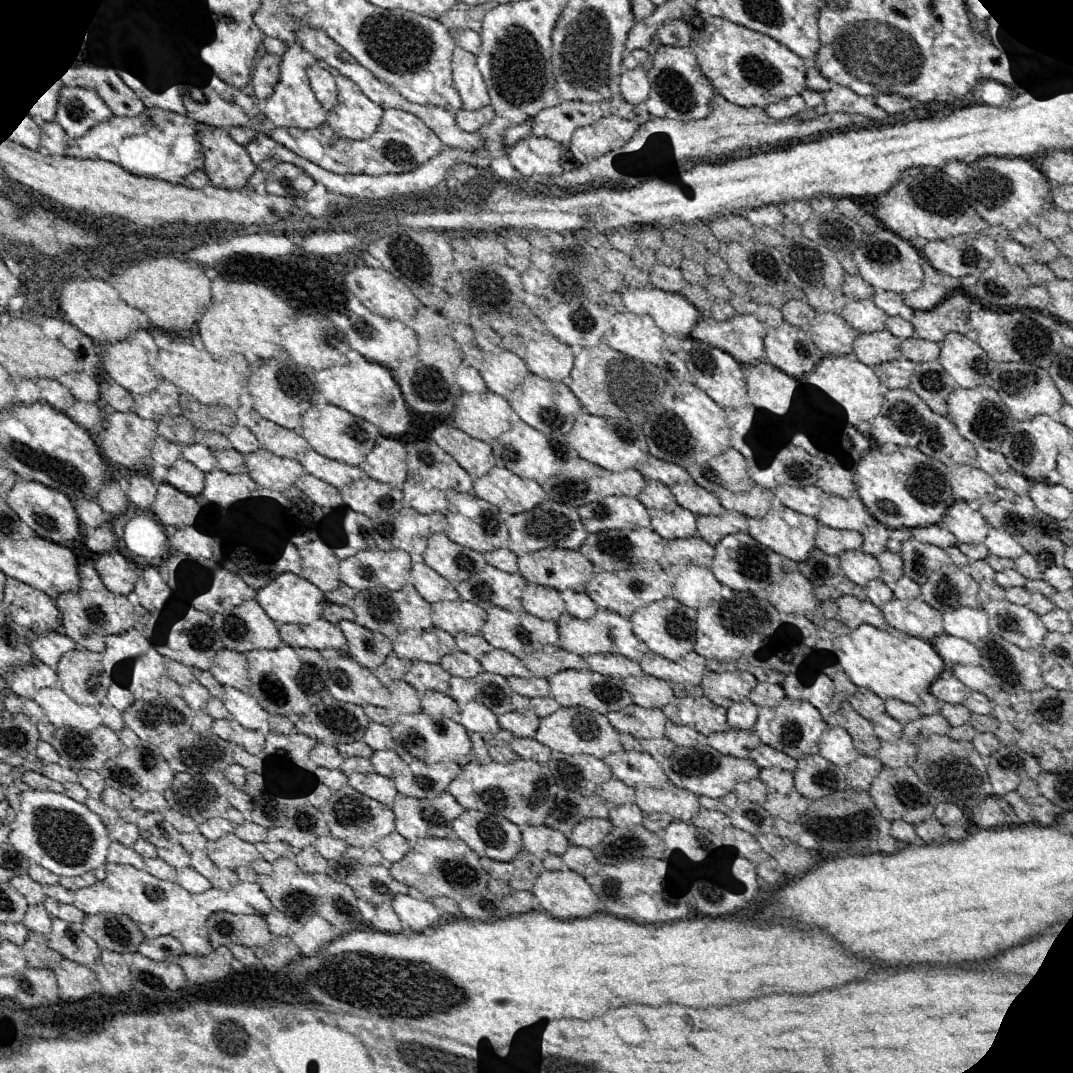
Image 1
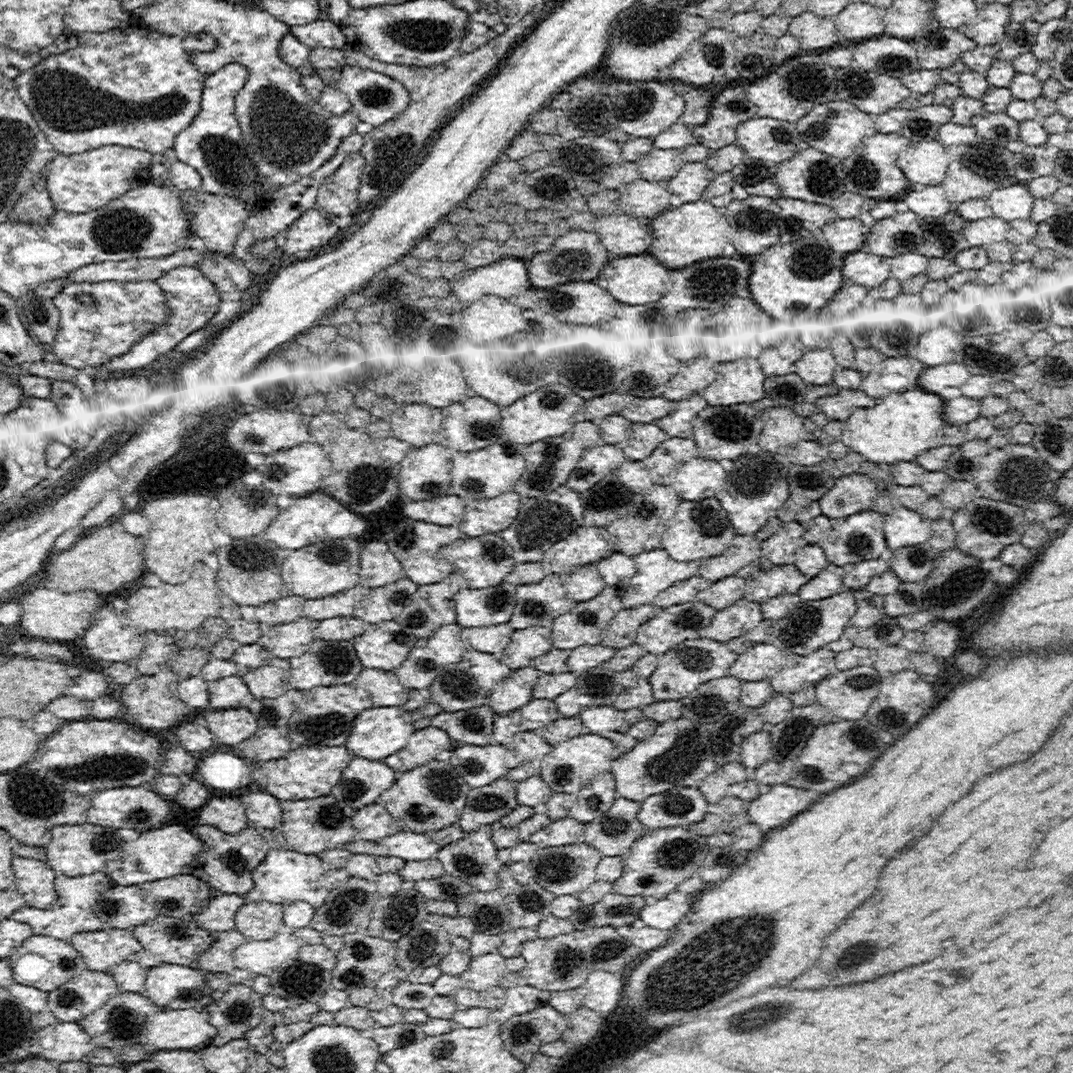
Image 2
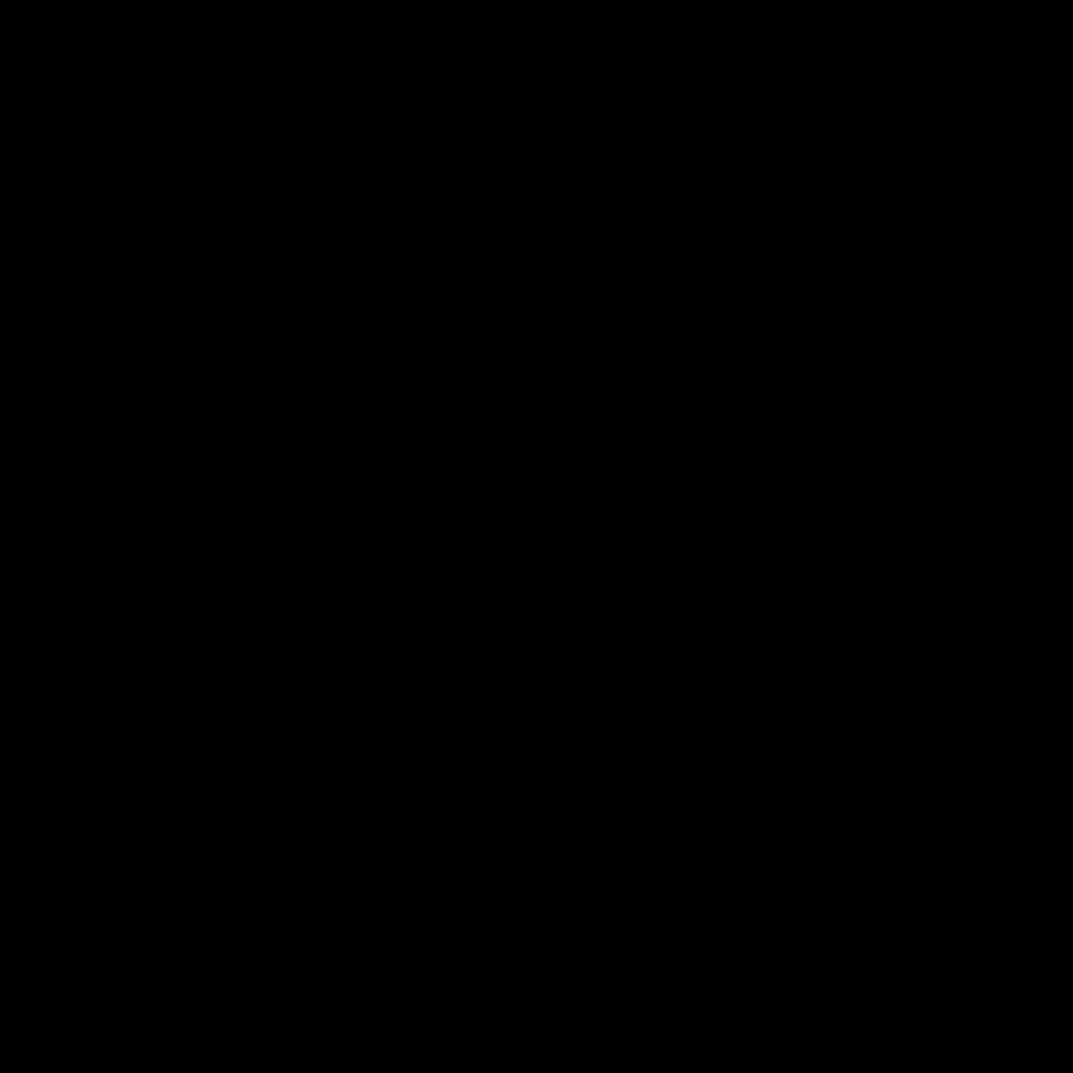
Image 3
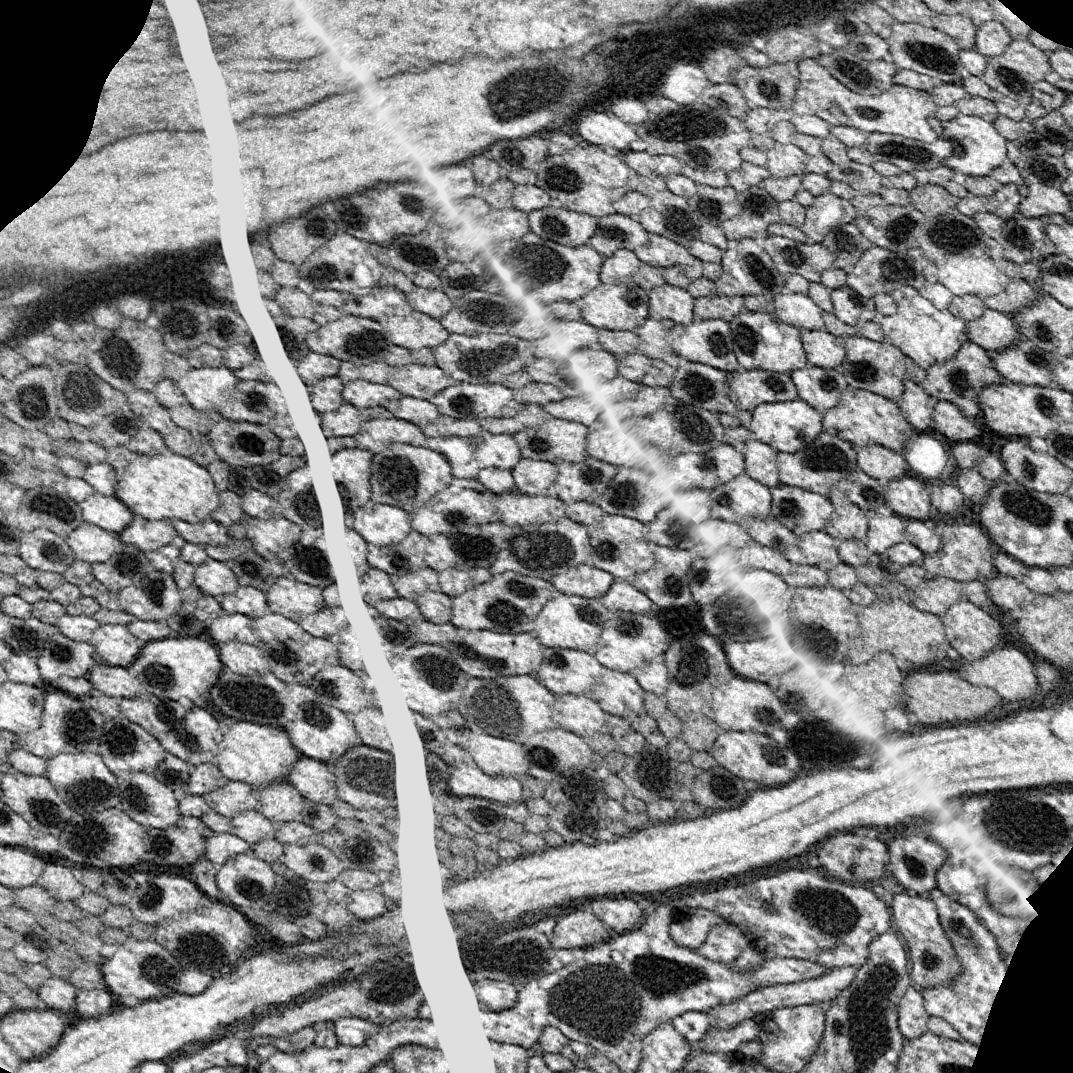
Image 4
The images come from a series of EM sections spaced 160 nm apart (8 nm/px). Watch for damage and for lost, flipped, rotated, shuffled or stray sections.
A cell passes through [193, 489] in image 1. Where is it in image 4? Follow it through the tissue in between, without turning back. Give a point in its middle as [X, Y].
[881, 532]

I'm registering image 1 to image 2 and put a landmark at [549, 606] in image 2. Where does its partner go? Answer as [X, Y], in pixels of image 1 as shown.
[501, 598]

